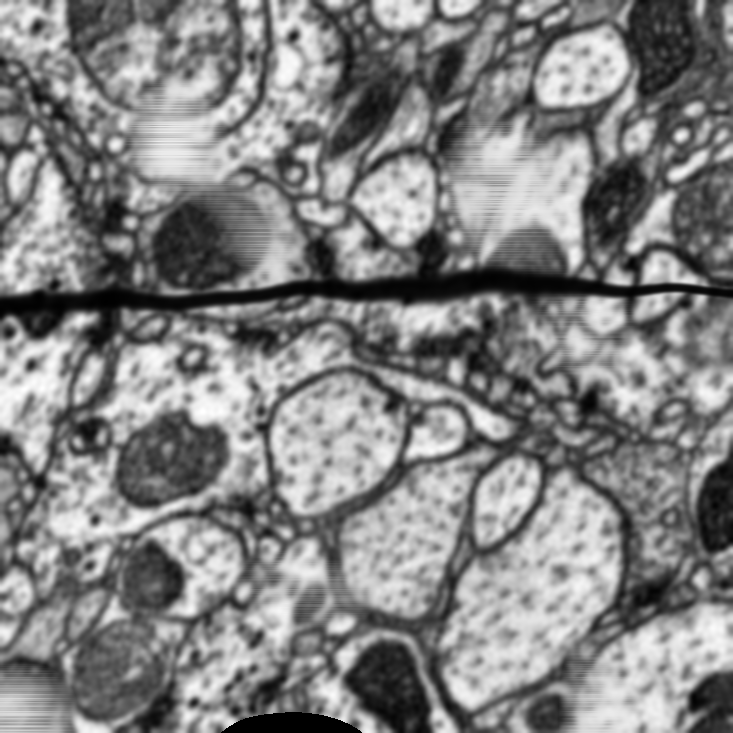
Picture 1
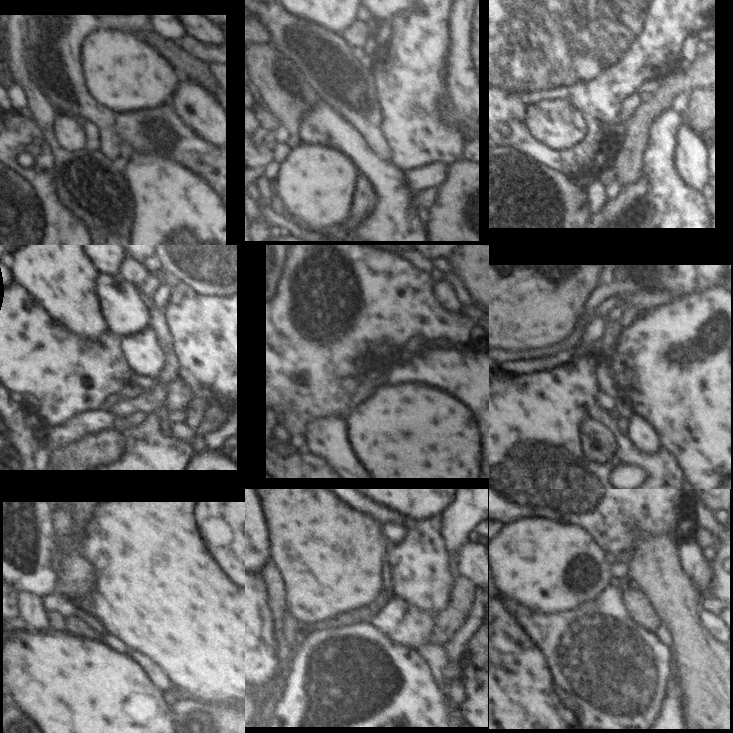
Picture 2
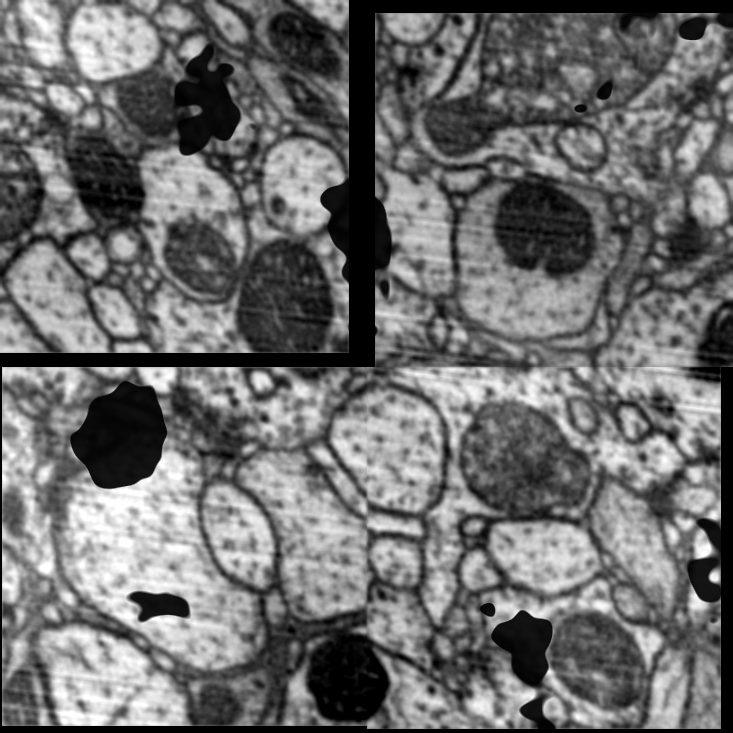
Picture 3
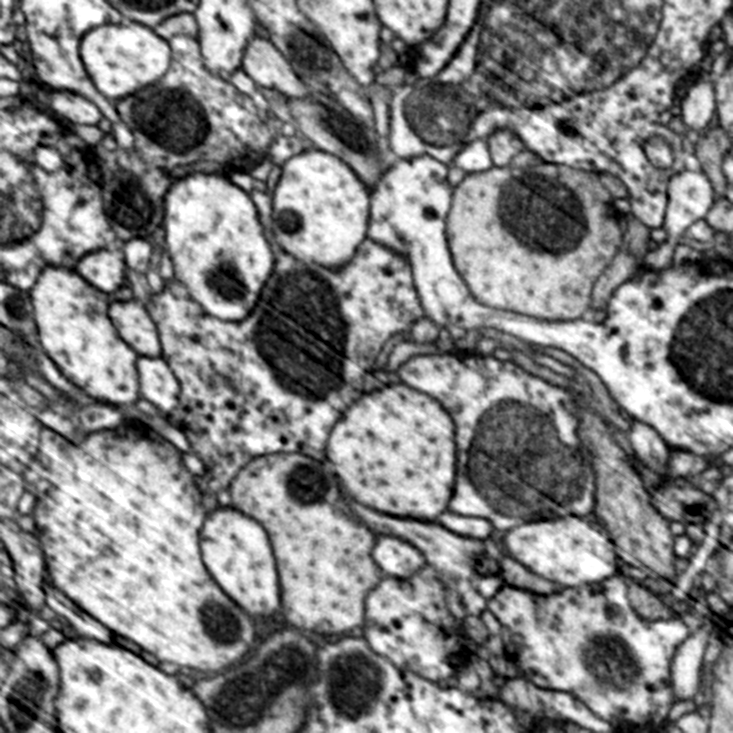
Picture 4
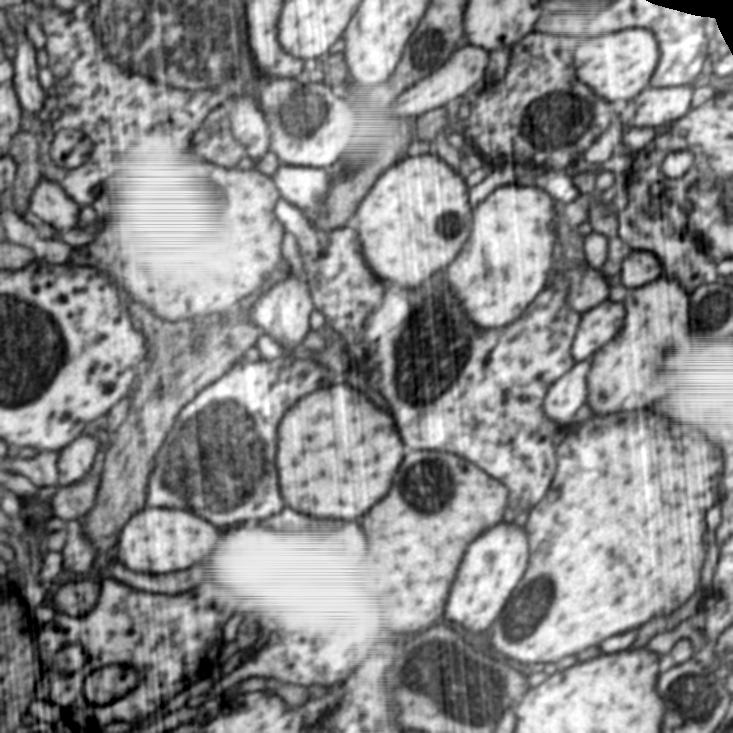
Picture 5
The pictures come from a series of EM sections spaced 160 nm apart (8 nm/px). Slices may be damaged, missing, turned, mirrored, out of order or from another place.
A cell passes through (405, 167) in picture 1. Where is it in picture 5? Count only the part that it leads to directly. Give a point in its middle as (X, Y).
(416, 215)

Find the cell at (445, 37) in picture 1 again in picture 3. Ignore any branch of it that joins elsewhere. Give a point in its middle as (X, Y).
(184, 19)

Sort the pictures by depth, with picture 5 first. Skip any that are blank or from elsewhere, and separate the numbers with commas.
5, 4, 3, 2, 1

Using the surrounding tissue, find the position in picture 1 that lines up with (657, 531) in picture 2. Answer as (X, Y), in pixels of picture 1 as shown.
(71, 527)

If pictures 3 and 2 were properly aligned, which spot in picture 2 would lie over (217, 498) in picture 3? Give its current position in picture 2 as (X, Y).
(218, 518)

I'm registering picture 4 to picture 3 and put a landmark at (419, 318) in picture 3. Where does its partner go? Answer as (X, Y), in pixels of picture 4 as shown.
(411, 305)

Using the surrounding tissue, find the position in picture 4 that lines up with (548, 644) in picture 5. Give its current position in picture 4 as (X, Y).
(184, 644)

